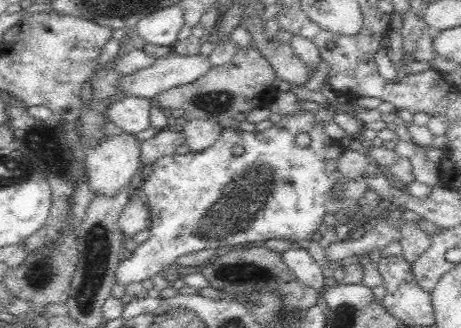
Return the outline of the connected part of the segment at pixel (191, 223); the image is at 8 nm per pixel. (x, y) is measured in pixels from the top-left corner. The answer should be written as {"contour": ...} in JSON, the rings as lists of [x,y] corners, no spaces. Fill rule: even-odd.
{"contour":[[[298,104],[298,108],[294,108],[292,112],[282,114],[282,118],[279,122],[272,124],[272,126],[268,126],[268,128],[264,128],[264,130],[256,129],[254,132],[247,132],[224,129],[222,134],[216,139],[216,142],[213,142],[212,146],[208,146],[208,148],[204,148],[204,150],[196,150],[196,152],[190,151],[186,154],[168,154],[168,156],[159,158],[154,162],[154,164],[150,165],[152,172],[150,172],[149,176],[145,177],[145,181],[142,182],[140,187],[140,195],[144,198],[144,202],[150,213],[150,224],[148,227],[150,230],[150,238],[148,238],[148,240],[143,244],[138,245],[130,258],[123,259],[119,263],[119,266],[115,271],[115,279],[122,286],[129,284],[130,282],[142,282],[145,279],[150,280],[152,276],[157,273],[162,273],[164,268],[168,268],[173,264],[177,257],[205,249],[219,249],[224,246],[234,247],[239,244],[265,242],[270,239],[288,240],[288,242],[292,242],[295,246],[306,245],[306,243],[318,236],[317,230],[322,224],[324,224],[324,216],[327,213],[334,215],[340,213],[358,219],[362,215],[362,209],[360,211],[360,208],[358,208],[358,202],[360,202],[360,198],[364,196],[364,192],[369,189],[367,180],[363,176],[360,176],[360,178],[344,178],[344,186],[346,187],[344,202],[332,202],[328,199],[328,195],[326,195],[328,194],[328,190],[332,188],[332,184],[334,182],[341,182],[343,178],[338,164],[345,144],[336,138],[330,138],[325,130],[327,122],[332,121],[334,115],[335,109],[330,104],[322,104],[322,108],[318,108],[316,112],[306,110],[306,108],[301,108]],[[302,132],[306,132],[306,134],[310,135],[310,144],[305,148],[296,144],[296,136],[302,134]]]}

